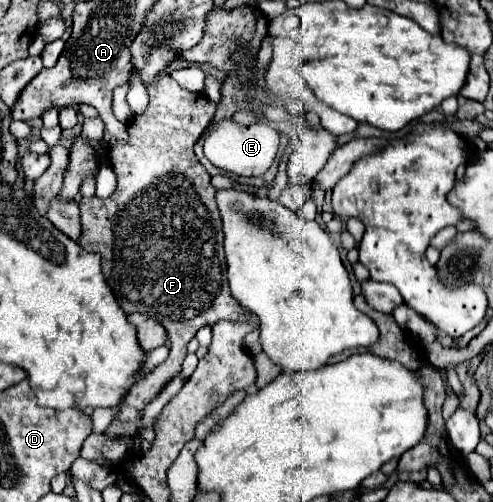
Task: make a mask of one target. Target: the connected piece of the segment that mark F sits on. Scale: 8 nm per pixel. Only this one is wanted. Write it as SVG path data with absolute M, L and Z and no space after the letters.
M170 76L158 78L148 86L150 106L136 118L130 126L130 144L110 150L110 162L118 178L116 192L102 200L96 196L80 200L80 220L82 234L78 244L88 252L98 252L102 256L102 272L108 286L112 288L120 308L126 314L142 312L158 320L170 338L170 356L166 362L156 366L146 378L130 388L122 412L108 426L108 436L136 436L140 430L140 410L148 404L160 388L180 372L182 360L186 356L186 344L194 338L198 328L214 326L218 320L236 322L242 318L242 306L230 296L228 278L226 278L226 258L224 258L224 232L222 218L216 206L216 188L210 182L210 176L196 160L192 146L210 126L216 114L216 104L212 104L204 94L194 94L184 88Z

